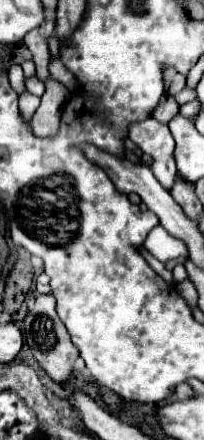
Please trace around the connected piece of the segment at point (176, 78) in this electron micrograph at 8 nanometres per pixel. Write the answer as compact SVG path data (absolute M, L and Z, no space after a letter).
M165 67L163 69L163 80L165 90L169 95L178 93L186 85L186 77L172 67Z

